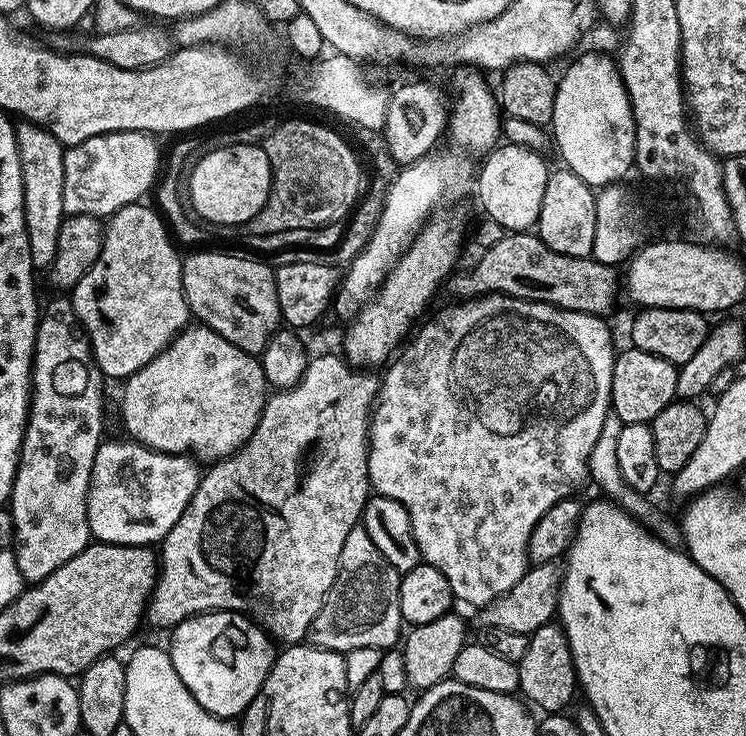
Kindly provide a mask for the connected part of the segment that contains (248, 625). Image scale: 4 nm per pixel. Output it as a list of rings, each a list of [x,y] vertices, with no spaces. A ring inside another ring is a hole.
[[[201,612],[199,616],[191,616],[177,624],[171,629],[170,636],[174,670],[178,670],[178,678],[182,678],[186,690],[190,690],[190,694],[194,694],[196,701],[210,714],[225,718],[243,717],[272,668],[274,644],[268,633],[239,612]]]

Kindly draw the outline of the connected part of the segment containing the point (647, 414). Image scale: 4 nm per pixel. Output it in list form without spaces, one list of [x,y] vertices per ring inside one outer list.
[[[625,347],[624,353],[612,361],[612,403],[610,412],[626,424],[651,425],[652,419],[666,406],[677,399],[676,383],[678,382],[677,365],[658,358],[658,354],[646,354],[646,350]]]

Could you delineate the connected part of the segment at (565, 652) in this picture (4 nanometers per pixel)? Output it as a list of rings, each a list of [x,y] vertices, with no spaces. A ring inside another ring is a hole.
[[[553,622],[546,626],[538,626],[538,630],[532,632],[531,636],[528,637],[526,654],[522,654],[516,669],[518,670],[518,682],[520,683],[519,695],[533,709],[541,708],[541,713],[563,713],[567,709],[564,707],[575,696],[578,696],[574,654],[570,654],[570,642],[559,623]]]

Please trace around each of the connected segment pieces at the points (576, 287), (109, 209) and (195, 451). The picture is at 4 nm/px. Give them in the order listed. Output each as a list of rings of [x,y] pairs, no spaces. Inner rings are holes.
[[[535,231],[508,232],[494,246],[483,249],[479,253],[480,261],[473,268],[465,272],[456,270],[449,275],[446,281],[446,292],[457,301],[471,300],[477,296],[499,294],[502,296],[513,296],[519,300],[533,300],[543,304],[552,304],[555,308],[565,308],[571,312],[585,312],[591,316],[601,318],[607,317],[608,311],[616,304],[616,295],[621,295],[622,280],[616,277],[617,269],[611,264],[603,264],[592,259],[591,256],[567,256],[558,254],[558,250],[550,250],[546,242],[540,240]]]
[[[107,132],[94,138],[86,138],[86,142],[65,147],[62,174],[62,206],[65,213],[69,216],[107,218],[113,216],[122,206],[143,201],[144,195],[153,191],[162,168],[162,154],[160,158],[160,148],[156,145],[156,140],[155,135],[147,132]]]
[[[196,322],[191,326],[186,326],[167,344],[159,354],[150,362],[146,362],[146,366],[142,366],[142,370],[138,370],[133,376],[127,377],[123,381],[124,393],[120,396],[120,420],[124,423],[124,428],[129,437],[135,443],[145,444],[147,448],[152,448],[156,452],[171,452],[173,454],[187,454],[197,461],[215,462],[223,460],[239,450],[244,443],[254,434],[254,430],[258,426],[258,422],[262,418],[262,410],[264,403],[270,395],[270,385],[264,377],[264,371],[260,365],[259,359],[253,353],[244,352],[238,346],[234,346],[234,342],[230,342],[226,338],[222,338],[222,334],[218,334],[214,329],[207,328],[202,323]]]

